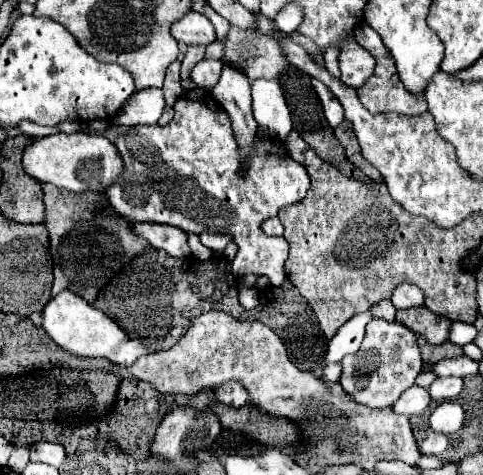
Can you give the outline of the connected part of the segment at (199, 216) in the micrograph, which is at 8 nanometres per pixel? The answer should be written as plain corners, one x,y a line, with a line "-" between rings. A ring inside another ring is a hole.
193,89
183,93
173,109
175,115
169,125
137,125
125,131
117,139
117,151
125,161
123,175
107,187
107,199
115,207
115,211
129,221
153,221
165,225
177,225
187,233
223,233
231,235
233,241
239,245
237,257
231,261
233,275
267,275
271,285
281,285
285,281
285,261
289,255
289,247
269,247
269,237
261,233
261,221
275,217
281,207
293,205
295,201
303,199
309,189
309,175
305,167
293,161
283,143
277,139
261,139
257,141
257,149
253,153
241,153
237,149
231,123
227,113
221,105
215,105
215,99
207,89
-
239,161
249,161
249,171
245,177
239,177

